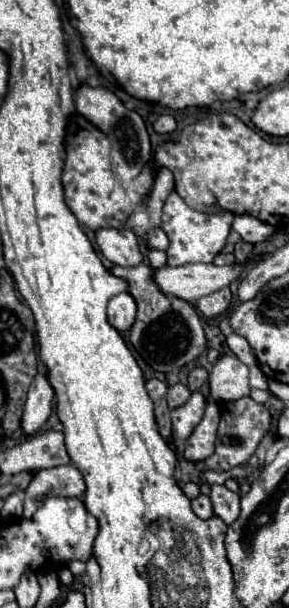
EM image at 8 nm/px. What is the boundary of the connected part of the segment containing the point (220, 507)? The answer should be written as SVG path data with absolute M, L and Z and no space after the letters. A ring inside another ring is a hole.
M211 486L211 502L215 516L219 516L225 524L233 524L239 516L239 494L231 492L227 486Z

